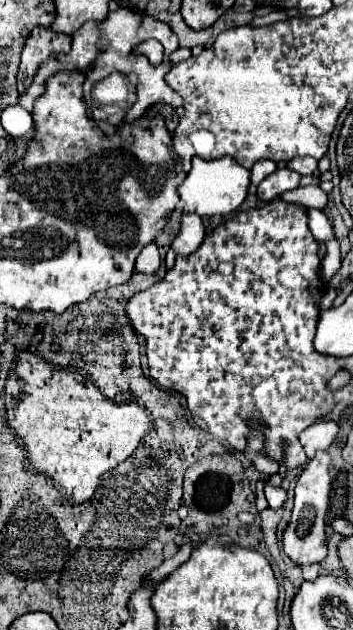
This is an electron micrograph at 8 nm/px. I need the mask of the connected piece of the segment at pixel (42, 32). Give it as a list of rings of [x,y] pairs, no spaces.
[[[35,27],[35,31],[31,31],[31,35],[27,37],[25,49],[21,53],[21,67],[17,75],[19,93],[23,93],[25,87],[31,83],[41,61],[45,61],[53,51],[69,51],[69,49],[71,49],[69,35],[55,33],[51,27]]]

